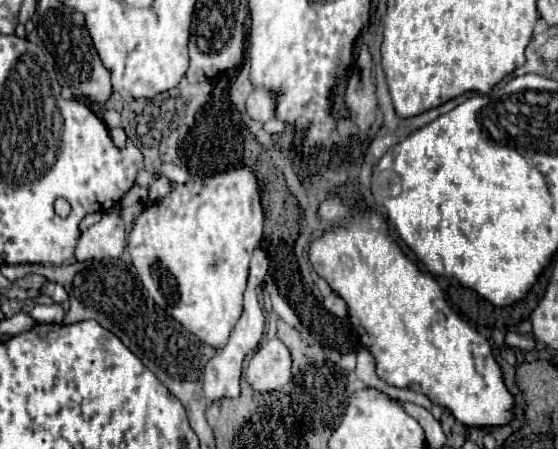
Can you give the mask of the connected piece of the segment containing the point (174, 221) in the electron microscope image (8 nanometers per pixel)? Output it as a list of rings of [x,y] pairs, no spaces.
[[[248,165],[236,167],[188,183],[172,183],[170,193],[146,207],[136,219],[128,237],[132,263],[150,297],[164,307],[186,331],[212,347],[226,345],[230,331],[242,315],[242,295],[248,281],[248,263],[264,233],[264,213],[256,171]]]

